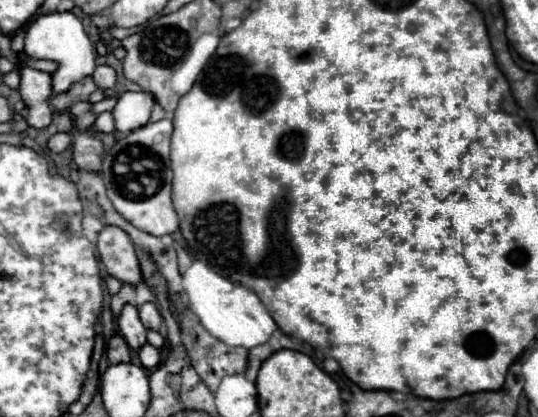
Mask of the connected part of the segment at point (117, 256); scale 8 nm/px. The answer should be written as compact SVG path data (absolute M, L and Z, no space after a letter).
M100 241L98 254L110 277L116 277L124 285L136 287L142 283L142 271L140 271L140 259L138 259L136 247L130 245L122 249L124 251L120 251L120 247L112 247L112 243L108 241Z

